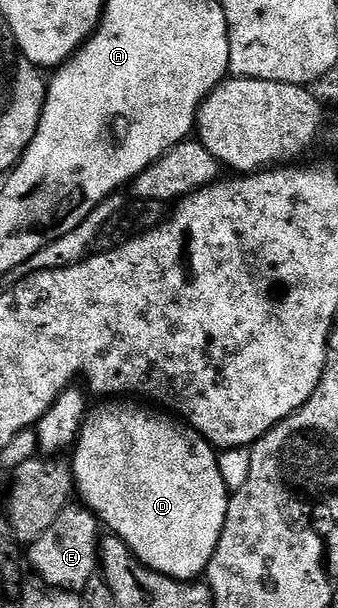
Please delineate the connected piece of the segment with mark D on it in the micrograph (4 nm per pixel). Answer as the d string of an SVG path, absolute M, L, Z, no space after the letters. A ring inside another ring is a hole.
M116 399L111 403L100 403L97 409L95 406L88 416L85 417L84 425L80 429L80 437L76 440L74 452L71 454L73 457L70 457L70 468L74 478L75 492L78 494L79 500L96 514L97 518L102 522L103 528L109 534L121 537L130 547L130 551L147 569L153 569L156 573L172 577L175 581L195 582L205 576L210 559L218 547L218 539L222 535L222 527L226 523L230 491L222 479L220 458L212 444L197 429L193 429L191 425L183 420L177 419L167 412L157 411L147 404L144 404L145 406L131 405L128 401L131 400Z

